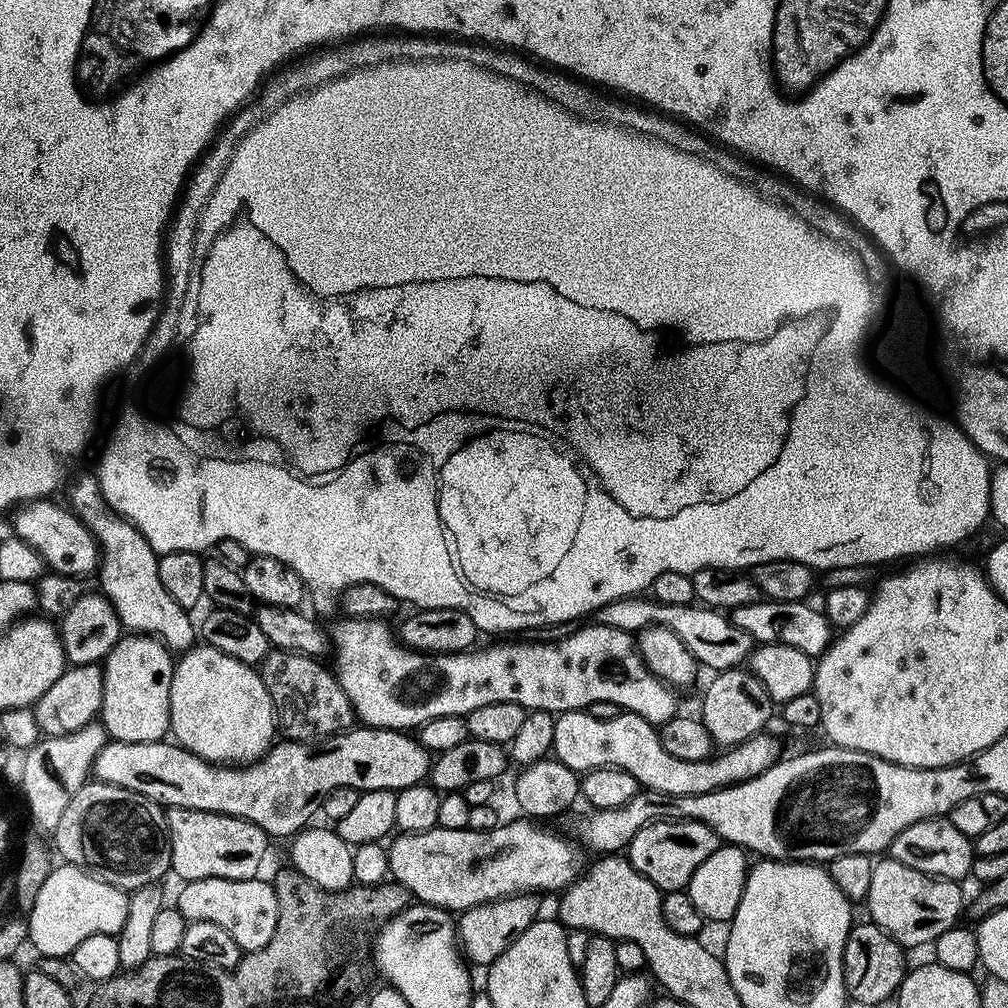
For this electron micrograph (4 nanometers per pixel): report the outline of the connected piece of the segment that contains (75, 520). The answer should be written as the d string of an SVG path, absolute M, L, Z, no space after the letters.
M45 498L19 505L11 513L11 531L19 540L29 544L36 551L37 557L52 567L49 569L53 573L88 578L91 572L93 575L100 567L100 550L96 540L75 511L69 510L63 503L55 504L54 501L55 499Z

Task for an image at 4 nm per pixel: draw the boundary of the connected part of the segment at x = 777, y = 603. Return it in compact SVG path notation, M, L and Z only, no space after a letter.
M761 598L747 604L731 609L730 618L734 626L746 630L756 644L785 644L794 646L794 650L802 650L802 654L813 658L827 650L834 639L834 625L827 616L810 610L803 600L770 600Z

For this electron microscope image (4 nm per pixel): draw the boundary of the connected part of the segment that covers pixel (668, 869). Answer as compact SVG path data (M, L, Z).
M654 820L652 823L642 826L638 834L628 844L626 858L661 893L678 892L687 889L690 878L714 850L722 847L722 841L716 835L716 831L697 820Z

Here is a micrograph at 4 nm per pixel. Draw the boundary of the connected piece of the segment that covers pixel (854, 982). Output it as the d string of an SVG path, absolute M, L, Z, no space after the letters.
M871 922L853 923L846 938L844 951L844 991L849 1001L857 1000L860 1004L880 1004L883 1000L891 1001L900 990L900 983L905 978L905 949L890 934Z

